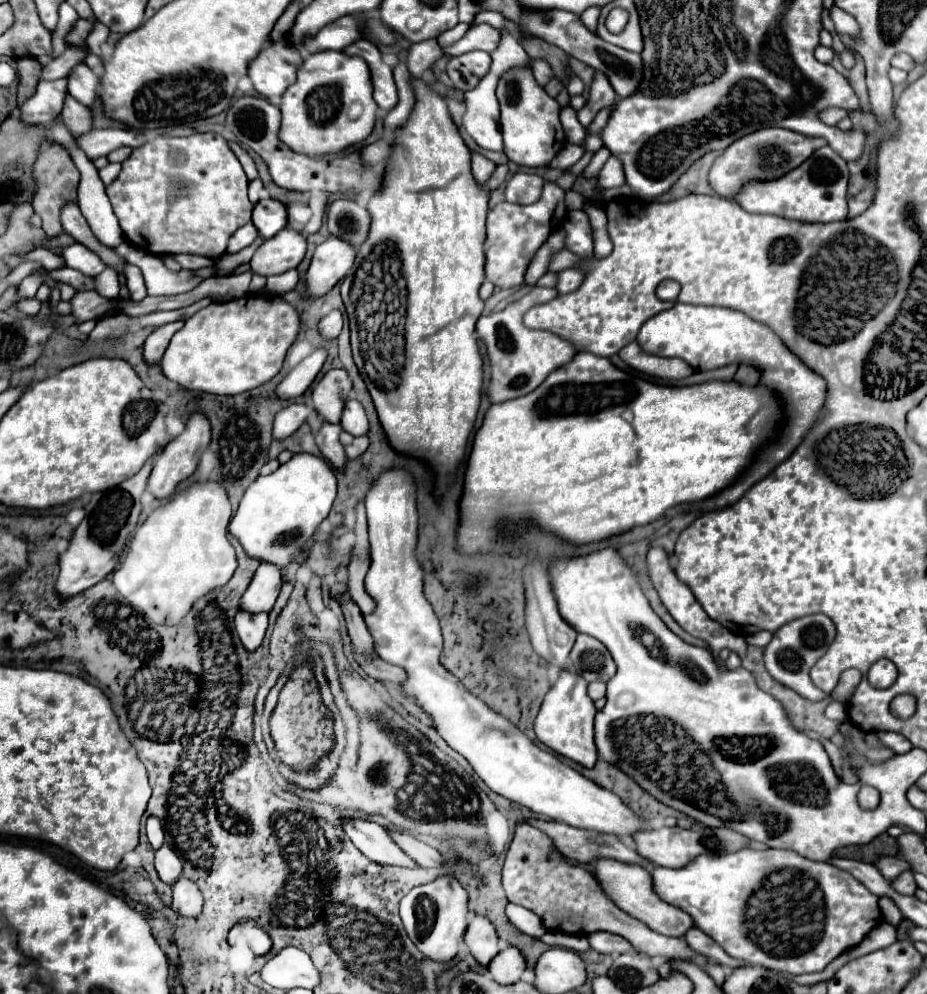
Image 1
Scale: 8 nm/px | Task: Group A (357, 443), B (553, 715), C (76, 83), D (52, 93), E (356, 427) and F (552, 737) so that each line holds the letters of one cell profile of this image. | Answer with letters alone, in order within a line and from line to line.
A
B F
C
D
E

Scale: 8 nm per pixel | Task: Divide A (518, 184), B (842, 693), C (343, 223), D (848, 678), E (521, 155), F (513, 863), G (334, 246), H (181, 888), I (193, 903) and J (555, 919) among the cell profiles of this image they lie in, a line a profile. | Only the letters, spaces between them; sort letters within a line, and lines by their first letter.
A
B D
C
E
F J
G
H I

